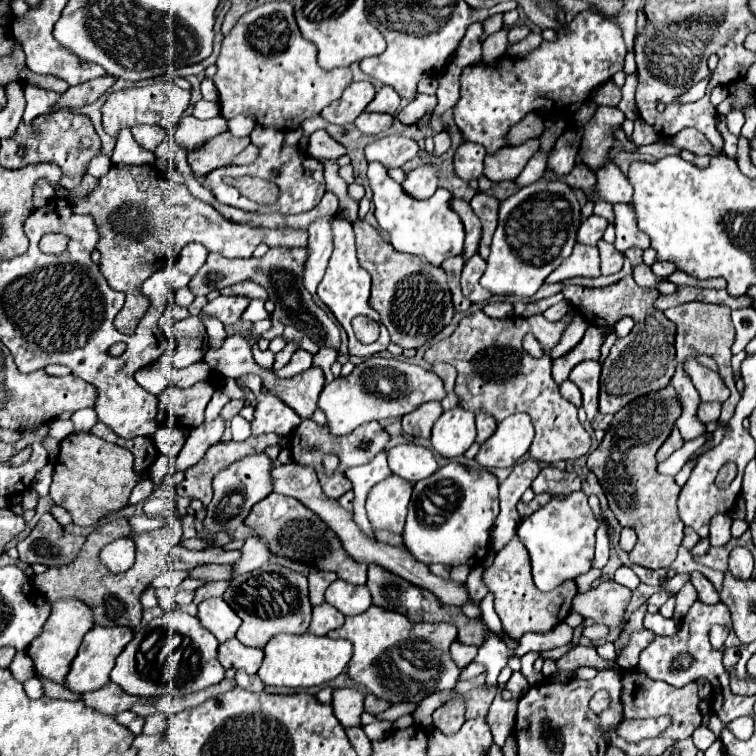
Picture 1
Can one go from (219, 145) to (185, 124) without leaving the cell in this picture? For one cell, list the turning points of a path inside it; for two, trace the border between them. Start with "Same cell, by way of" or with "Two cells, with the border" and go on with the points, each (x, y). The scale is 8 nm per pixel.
Two cells, with the border (187, 153), (193, 151), (193, 149), (200, 148), (210, 138), (228, 131)

